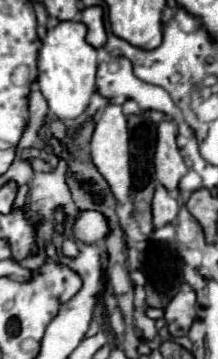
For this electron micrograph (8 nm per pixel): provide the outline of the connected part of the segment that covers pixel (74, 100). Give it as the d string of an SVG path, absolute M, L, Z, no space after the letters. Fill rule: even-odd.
M63 21L49 29L43 37L43 47L39 51L39 77L37 85L47 99L49 113L59 119L77 119L89 105L95 91L97 73L97 49L85 41L87 27L77 21Z

